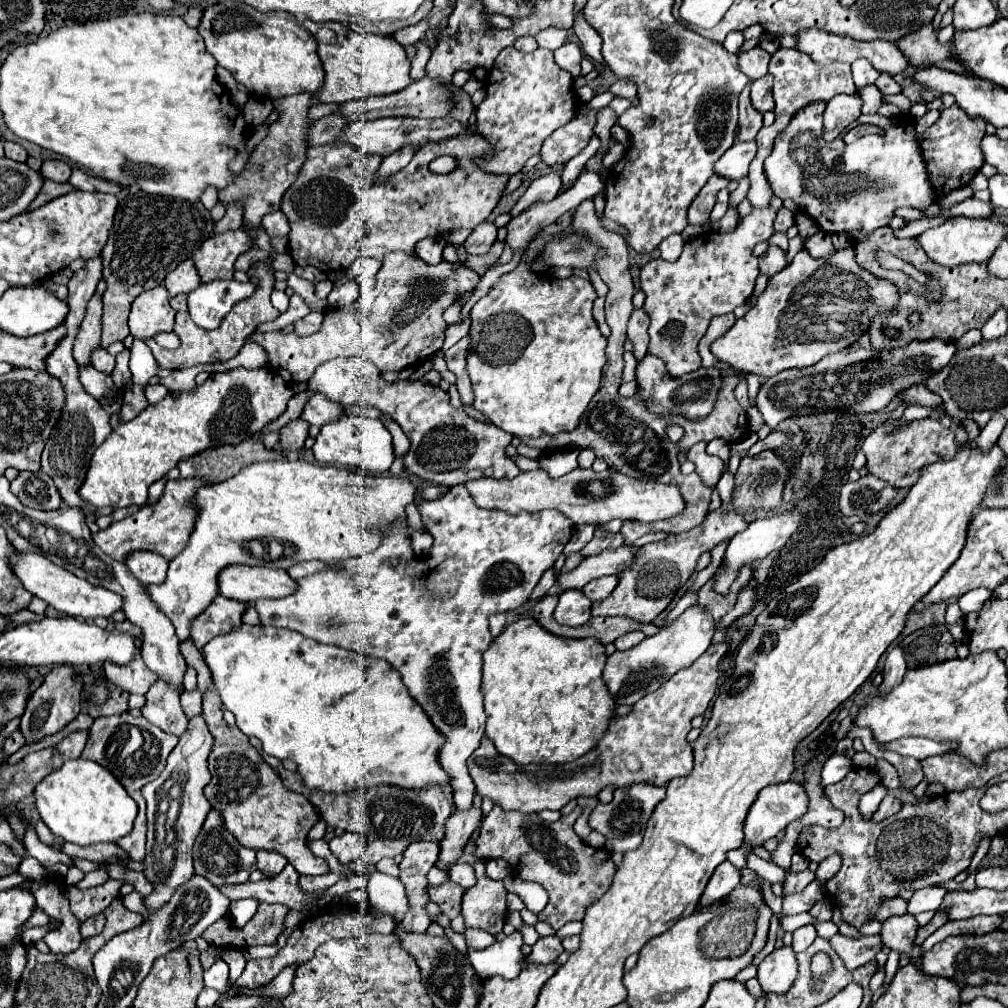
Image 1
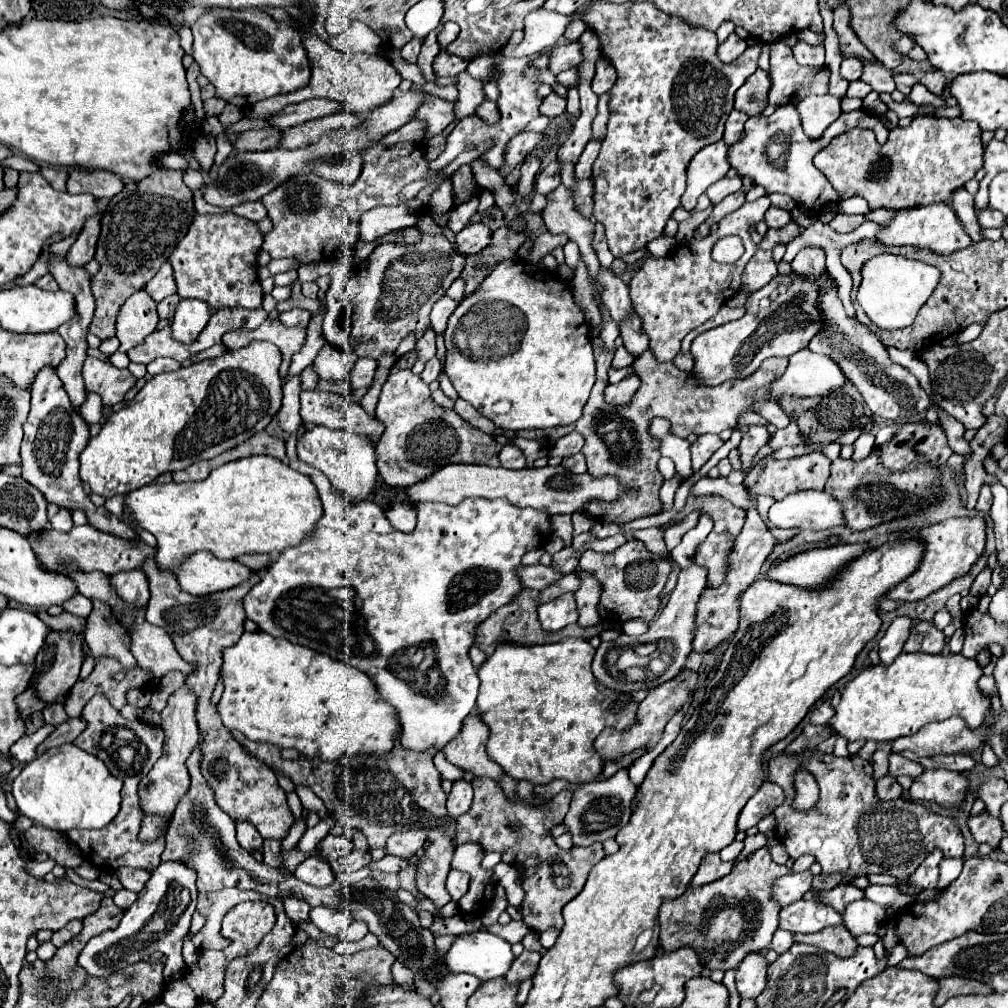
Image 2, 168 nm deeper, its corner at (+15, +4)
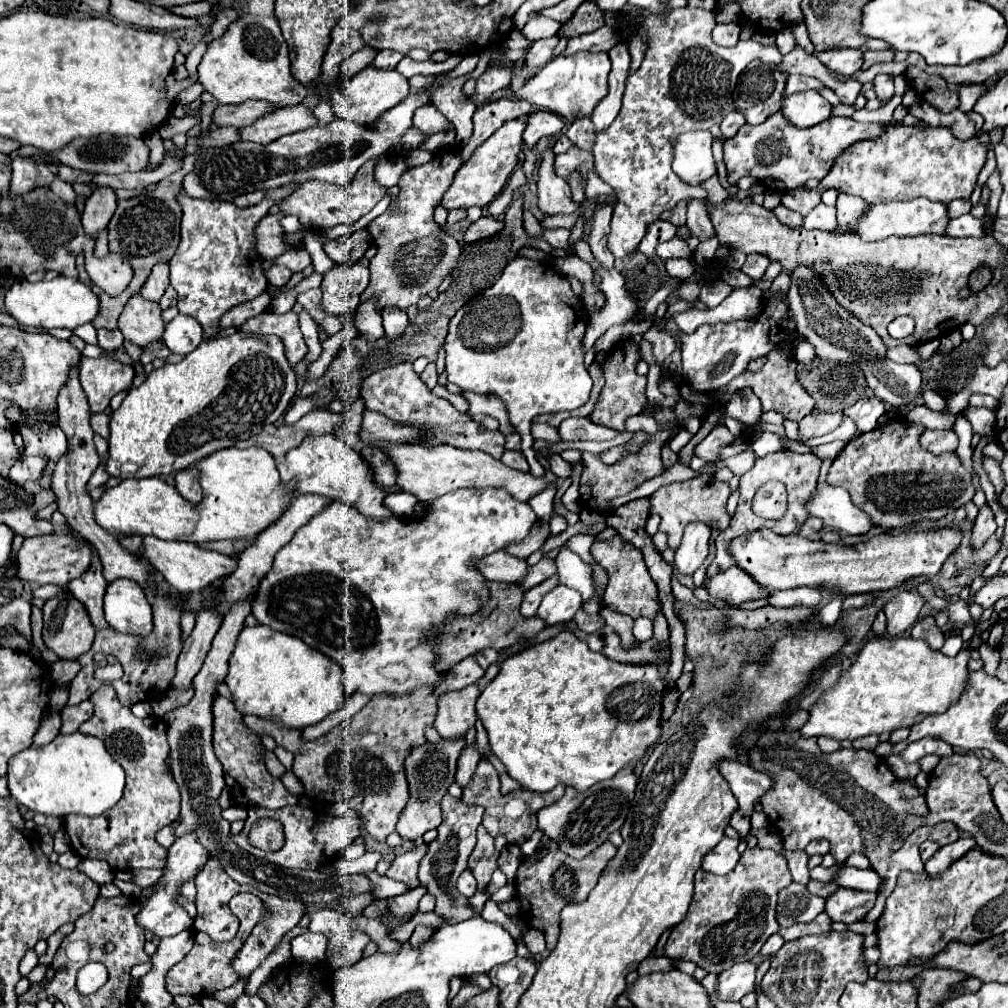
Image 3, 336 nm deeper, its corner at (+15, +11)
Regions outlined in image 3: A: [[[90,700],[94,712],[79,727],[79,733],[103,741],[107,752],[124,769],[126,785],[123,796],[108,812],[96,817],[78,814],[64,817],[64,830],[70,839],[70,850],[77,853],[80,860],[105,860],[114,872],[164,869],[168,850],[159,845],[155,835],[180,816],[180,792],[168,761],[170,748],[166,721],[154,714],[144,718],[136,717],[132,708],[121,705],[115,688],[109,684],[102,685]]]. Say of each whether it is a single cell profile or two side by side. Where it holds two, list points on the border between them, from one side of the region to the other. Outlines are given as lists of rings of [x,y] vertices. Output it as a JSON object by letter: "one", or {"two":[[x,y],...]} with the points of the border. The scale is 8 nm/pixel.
{"A":"one"}

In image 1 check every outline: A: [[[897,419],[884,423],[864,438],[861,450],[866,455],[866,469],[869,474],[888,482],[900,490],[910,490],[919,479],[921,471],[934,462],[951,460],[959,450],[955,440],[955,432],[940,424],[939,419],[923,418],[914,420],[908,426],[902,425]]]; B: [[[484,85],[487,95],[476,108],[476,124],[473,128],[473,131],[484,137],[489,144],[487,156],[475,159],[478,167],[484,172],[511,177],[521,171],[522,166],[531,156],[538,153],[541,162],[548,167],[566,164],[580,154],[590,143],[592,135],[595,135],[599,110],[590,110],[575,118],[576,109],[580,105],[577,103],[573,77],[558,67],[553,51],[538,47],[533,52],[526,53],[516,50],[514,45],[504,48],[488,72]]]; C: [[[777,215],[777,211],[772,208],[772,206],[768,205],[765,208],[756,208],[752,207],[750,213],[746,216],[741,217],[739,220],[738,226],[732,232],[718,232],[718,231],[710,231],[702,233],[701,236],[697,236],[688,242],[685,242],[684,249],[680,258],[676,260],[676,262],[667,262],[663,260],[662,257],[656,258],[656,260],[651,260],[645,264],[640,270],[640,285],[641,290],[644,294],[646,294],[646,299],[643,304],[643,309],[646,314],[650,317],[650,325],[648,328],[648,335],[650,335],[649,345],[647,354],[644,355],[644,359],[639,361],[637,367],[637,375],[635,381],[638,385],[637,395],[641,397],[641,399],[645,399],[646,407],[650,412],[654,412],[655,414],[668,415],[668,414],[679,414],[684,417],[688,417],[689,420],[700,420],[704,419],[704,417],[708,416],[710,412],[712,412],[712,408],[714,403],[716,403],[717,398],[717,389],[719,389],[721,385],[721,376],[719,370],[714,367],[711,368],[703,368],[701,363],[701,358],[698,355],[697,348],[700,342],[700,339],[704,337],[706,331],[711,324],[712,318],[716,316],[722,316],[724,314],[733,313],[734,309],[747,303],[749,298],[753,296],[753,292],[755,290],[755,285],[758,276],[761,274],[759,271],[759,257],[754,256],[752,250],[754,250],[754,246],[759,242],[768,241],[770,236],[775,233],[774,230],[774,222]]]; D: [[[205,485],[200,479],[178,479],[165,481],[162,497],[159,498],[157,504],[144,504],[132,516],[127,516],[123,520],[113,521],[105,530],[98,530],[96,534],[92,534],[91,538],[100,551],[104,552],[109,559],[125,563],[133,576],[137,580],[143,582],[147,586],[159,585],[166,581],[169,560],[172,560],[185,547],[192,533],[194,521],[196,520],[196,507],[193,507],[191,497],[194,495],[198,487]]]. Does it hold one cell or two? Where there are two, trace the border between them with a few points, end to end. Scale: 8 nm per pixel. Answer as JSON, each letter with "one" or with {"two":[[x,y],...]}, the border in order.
{"A":"one","B":{"two":[[574,117],[553,131],[540,144],[539,152]]},"C":{"two":[[647,353],[657,355],[667,371],[675,377],[701,367]]},"D":{"two":[[168,561],[162,555],[156,554],[153,551],[141,550],[135,551],[125,562]]}}

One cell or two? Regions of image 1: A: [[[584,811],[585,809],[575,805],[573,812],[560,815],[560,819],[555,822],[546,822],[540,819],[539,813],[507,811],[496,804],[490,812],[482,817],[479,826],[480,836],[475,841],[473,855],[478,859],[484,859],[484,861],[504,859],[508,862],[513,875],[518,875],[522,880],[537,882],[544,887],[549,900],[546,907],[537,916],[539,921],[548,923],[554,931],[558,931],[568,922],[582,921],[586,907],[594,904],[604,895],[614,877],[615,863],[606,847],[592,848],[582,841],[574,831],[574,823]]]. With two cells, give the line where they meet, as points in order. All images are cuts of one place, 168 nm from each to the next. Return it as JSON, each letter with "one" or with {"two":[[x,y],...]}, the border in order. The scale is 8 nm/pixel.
{"A":"one"}

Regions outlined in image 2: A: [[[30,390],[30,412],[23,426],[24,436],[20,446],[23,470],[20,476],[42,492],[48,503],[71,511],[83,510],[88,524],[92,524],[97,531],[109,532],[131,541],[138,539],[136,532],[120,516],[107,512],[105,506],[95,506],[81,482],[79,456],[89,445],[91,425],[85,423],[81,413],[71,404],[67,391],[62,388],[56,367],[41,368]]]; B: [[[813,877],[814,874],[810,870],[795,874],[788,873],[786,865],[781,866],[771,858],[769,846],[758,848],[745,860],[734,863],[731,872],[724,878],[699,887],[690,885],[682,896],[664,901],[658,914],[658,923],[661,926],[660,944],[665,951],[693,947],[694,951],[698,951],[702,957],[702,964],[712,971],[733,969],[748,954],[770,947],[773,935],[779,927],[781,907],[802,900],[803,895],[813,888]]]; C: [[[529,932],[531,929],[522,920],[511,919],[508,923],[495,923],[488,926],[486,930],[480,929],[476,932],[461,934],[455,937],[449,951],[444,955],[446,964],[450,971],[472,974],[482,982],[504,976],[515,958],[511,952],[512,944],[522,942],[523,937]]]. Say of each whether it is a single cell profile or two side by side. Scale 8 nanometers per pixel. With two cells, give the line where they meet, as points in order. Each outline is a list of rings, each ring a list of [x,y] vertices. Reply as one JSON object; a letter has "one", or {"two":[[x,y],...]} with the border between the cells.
{"A":"one","B":{"two":[[788,873],[777,877],[771,883],[771,896],[781,906]]},"C":{"two":[[486,929],[506,939],[511,944]]}}

